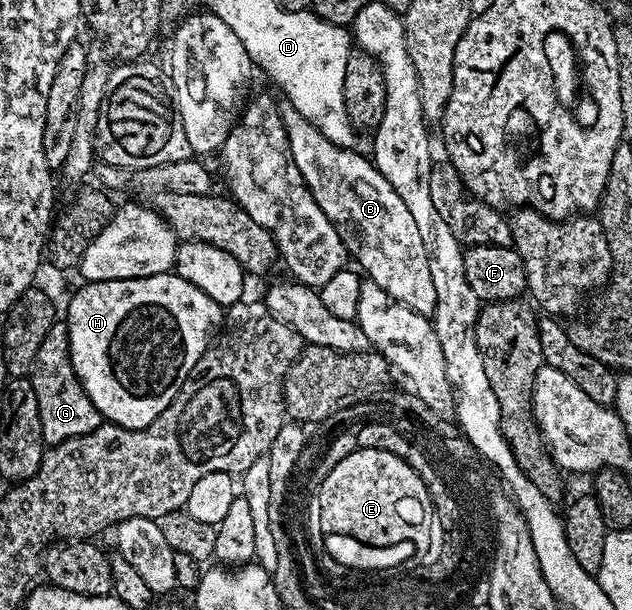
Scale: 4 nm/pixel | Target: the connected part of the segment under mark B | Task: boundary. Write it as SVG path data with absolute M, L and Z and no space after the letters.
M287 104L284 107L281 119L283 130L287 134L287 152L291 155L293 164L297 164L313 200L317 200L321 212L325 212L325 216L329 216L329 220L337 228L350 257L359 261L358 269L363 269L367 273L366 277L385 290L392 300L405 304L420 314L430 315L435 309L435 289L433 280L427 276L427 249L421 240L421 232L417 232L413 215L409 213L409 208L405 208L401 196L397 196L393 184L389 184L389 180L381 176L370 157L362 158L361 155L354 154L354 149L335 146L308 118L301 116L301 112L297 112L294 106Z

